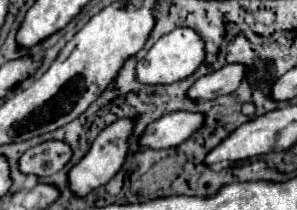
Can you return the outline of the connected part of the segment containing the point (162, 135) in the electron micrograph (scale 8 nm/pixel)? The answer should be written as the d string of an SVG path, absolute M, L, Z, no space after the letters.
M174 111L158 121L150 123L140 139L142 145L148 145L152 149L168 149L182 145L192 133L200 129L200 123L204 123L204 115L196 115L190 111Z

